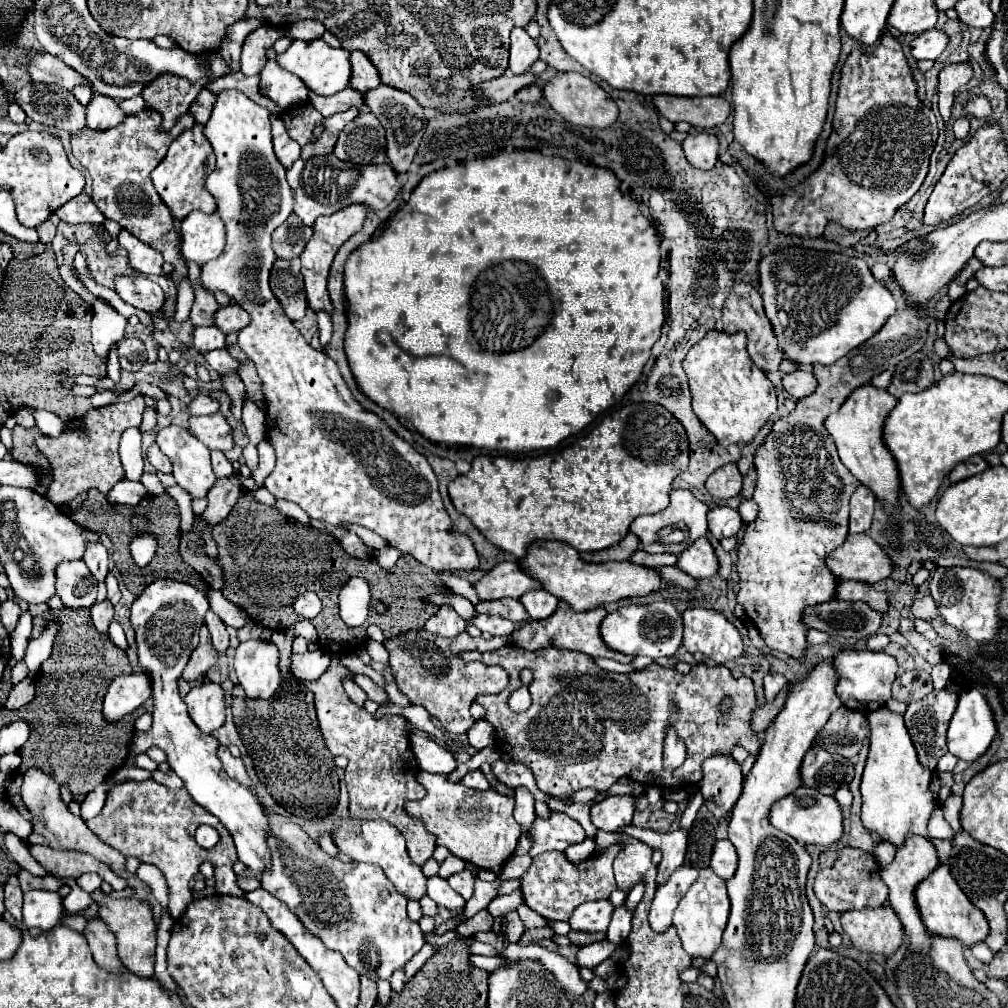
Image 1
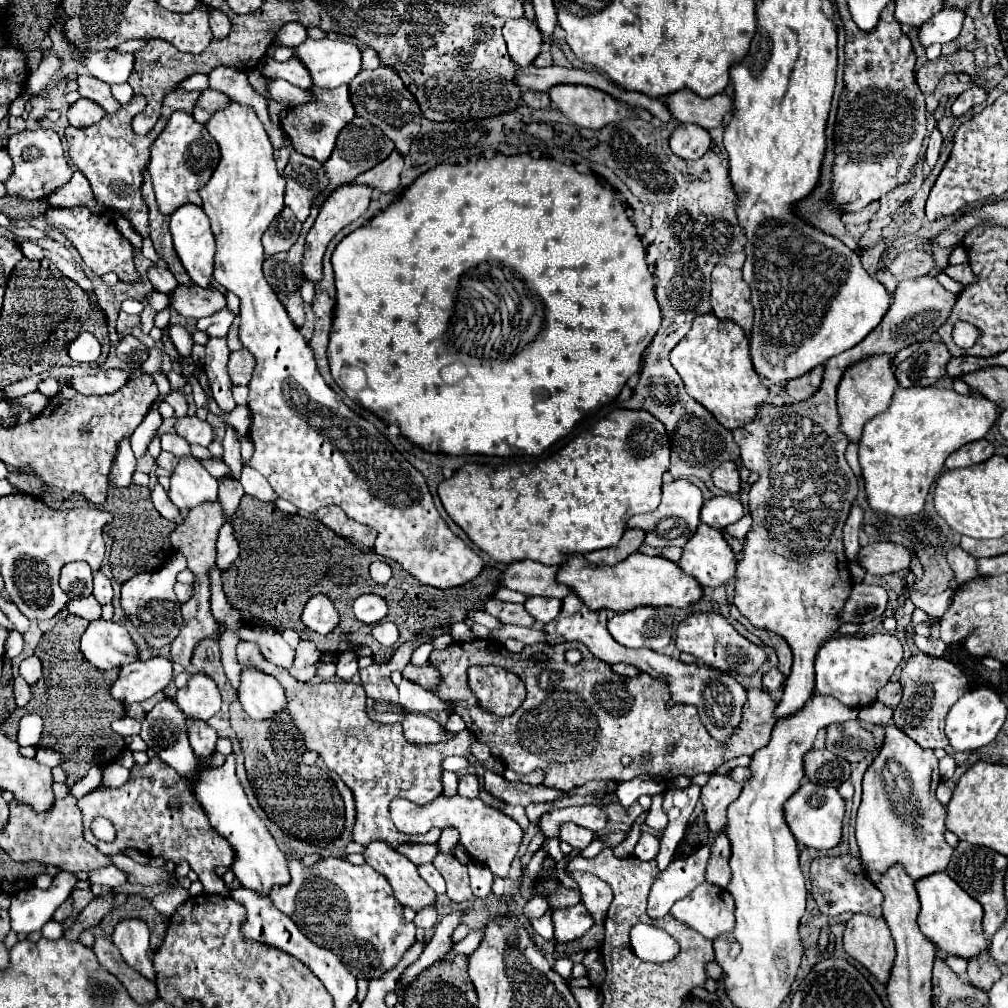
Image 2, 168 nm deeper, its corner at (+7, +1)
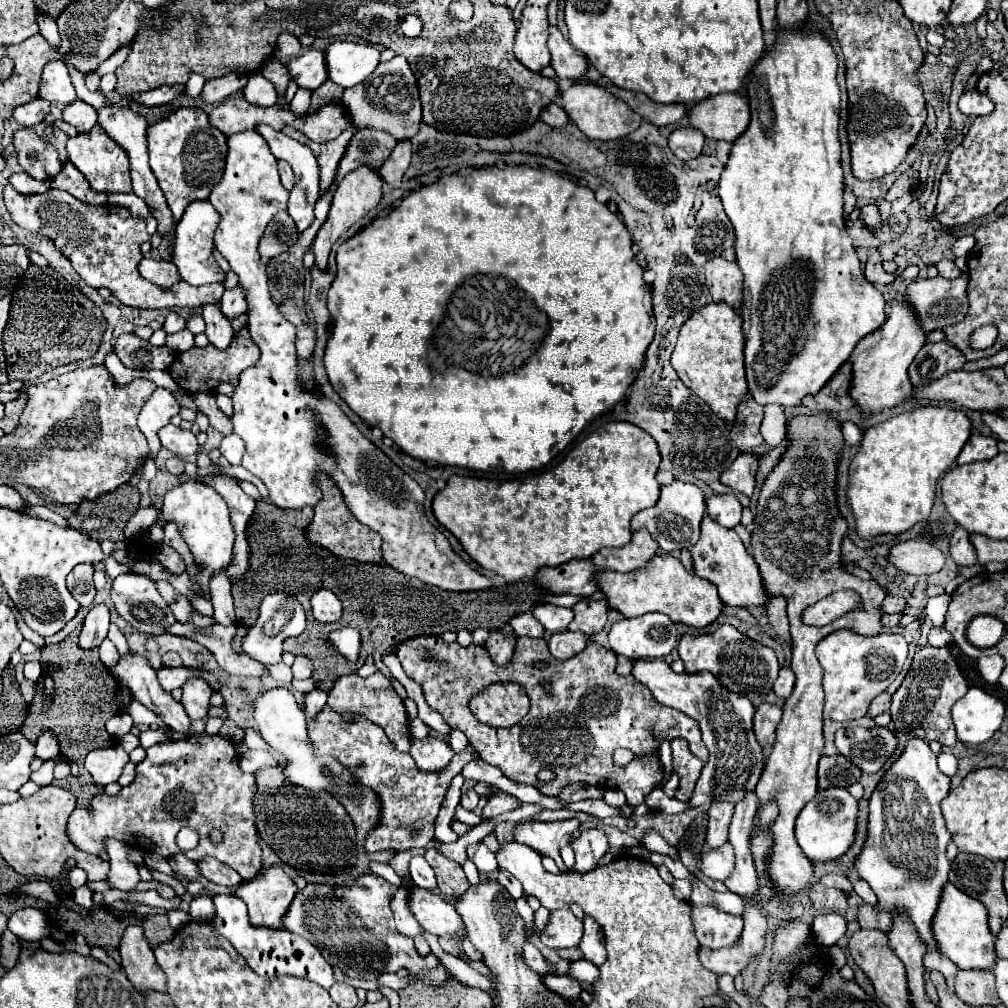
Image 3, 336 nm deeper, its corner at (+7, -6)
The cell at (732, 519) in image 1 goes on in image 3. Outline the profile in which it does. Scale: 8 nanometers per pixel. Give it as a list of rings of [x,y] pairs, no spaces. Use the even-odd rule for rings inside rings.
[[[713,494],[707,498],[707,512],[725,528],[735,528],[741,522],[741,510],[743,506],[733,494]]]

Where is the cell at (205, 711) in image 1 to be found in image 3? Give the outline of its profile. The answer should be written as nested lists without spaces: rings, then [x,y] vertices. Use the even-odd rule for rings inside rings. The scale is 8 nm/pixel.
[[[193,678],[183,686],[181,704],[183,704],[183,708],[191,720],[199,720],[199,718],[207,716],[211,694],[213,694],[213,690],[201,678]]]

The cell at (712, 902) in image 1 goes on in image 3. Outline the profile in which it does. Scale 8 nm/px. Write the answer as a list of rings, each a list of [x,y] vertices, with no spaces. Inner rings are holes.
[[[693,906],[693,926],[701,946],[731,948],[739,942],[743,932],[743,918],[721,912],[713,906]]]

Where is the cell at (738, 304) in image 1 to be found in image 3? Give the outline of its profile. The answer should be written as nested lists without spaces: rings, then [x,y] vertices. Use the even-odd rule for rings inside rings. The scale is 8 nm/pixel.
[[[723,256],[711,258],[705,264],[705,278],[707,278],[707,288],[715,302],[723,300],[729,302],[729,306],[733,308],[741,306],[743,276],[737,262],[729,262]]]

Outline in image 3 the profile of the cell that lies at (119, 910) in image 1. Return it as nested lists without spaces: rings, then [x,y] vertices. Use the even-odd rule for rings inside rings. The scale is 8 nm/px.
[[[129,926],[125,930],[119,944],[119,954],[123,972],[141,994],[149,990],[167,992],[165,972],[157,966],[153,950],[149,948],[147,938],[139,926]]]

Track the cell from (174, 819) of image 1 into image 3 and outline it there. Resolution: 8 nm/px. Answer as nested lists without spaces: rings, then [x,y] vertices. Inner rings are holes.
[[[205,732],[193,734],[191,738],[173,740],[167,744],[157,744],[147,750],[147,756],[143,762],[137,764],[137,776],[135,780],[121,788],[119,796],[111,798],[107,794],[97,794],[91,800],[91,810],[75,808],[67,820],[67,834],[69,840],[83,852],[99,854],[105,852],[105,836],[121,840],[129,846],[139,846],[143,840],[151,838],[151,852],[159,852],[163,858],[179,854],[179,848],[175,844],[175,836],[181,828],[191,828],[199,834],[199,846],[193,850],[183,852],[191,860],[201,860],[205,856],[213,856],[221,860],[223,864],[231,866],[243,880],[251,880],[257,876],[257,872],[263,866],[263,854],[259,848],[259,836],[257,836],[257,824],[255,824],[255,812],[253,812],[253,798],[257,792],[257,782],[253,774],[245,774],[239,766],[239,752],[235,744],[219,734],[209,736]],[[213,828],[219,828],[225,834],[225,840],[221,844],[213,844],[209,840],[209,832]]]

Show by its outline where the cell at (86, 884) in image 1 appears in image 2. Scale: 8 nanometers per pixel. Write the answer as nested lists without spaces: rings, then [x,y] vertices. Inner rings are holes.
[[[113,865],[89,873],[89,883],[91,883],[91,885],[119,887],[119,885],[123,885],[125,881],[127,881],[127,879],[125,879],[125,873],[121,873],[121,869],[115,869]]]

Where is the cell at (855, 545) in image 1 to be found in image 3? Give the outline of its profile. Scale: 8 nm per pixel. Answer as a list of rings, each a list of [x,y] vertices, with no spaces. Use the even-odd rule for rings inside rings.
[[[907,540],[891,548],[891,562],[903,574],[933,574],[945,566],[945,554],[931,542]]]

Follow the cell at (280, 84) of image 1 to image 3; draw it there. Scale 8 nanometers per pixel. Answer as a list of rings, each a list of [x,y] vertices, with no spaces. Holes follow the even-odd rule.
[[[307,50],[303,56],[291,60],[287,68],[291,78],[295,78],[299,86],[311,90],[319,88],[329,78],[323,50]]]

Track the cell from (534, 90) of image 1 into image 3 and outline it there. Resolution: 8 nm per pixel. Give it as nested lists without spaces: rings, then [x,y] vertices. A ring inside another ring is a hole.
[[[551,104],[545,112],[541,112],[541,120],[553,128],[563,128],[569,122],[569,116],[561,104]]]

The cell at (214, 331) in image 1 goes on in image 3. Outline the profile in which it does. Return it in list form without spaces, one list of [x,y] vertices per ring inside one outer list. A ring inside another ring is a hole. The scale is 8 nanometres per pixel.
[[[241,286],[225,290],[225,294],[221,298],[221,310],[225,312],[227,318],[233,318],[233,316],[247,312],[247,298],[245,298],[245,292]]]

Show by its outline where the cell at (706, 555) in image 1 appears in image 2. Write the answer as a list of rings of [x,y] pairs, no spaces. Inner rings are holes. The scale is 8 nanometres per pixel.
[[[701,523],[697,527],[697,533],[683,547],[683,555],[681,555],[677,565],[681,567],[681,571],[685,571],[693,579],[697,579],[699,585],[703,585],[703,587],[719,587],[719,585],[725,585],[729,579],[735,577],[735,563],[737,563],[737,557],[731,553],[731,549],[725,543],[721,531]]]

